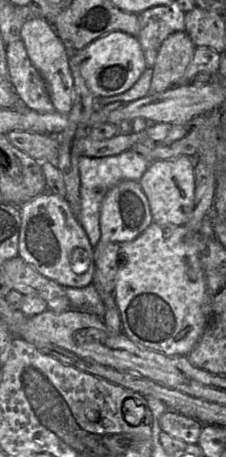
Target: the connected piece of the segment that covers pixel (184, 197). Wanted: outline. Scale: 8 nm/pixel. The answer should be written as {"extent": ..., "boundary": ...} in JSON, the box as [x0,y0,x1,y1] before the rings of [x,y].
{"extent":[139,155,195,226],"boundary":[[[181,155],[150,162],[139,183],[148,199],[153,222],[180,226],[190,220],[195,196],[194,158]]]}

